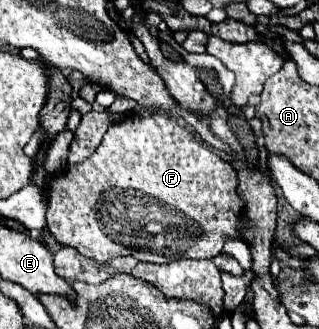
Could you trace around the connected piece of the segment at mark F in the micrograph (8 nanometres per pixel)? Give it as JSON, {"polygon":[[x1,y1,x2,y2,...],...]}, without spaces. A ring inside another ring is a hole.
{"polygon":[[129,113,121,123,109,127,89,159,49,179,45,187,49,205,47,225,61,245,75,247,81,255,99,263,125,255,149,263,211,259,223,251,227,237,237,237,243,207,235,193,237,185,237,171,205,147,183,123,157,113,145,119]]}

